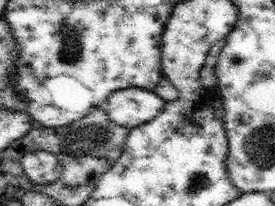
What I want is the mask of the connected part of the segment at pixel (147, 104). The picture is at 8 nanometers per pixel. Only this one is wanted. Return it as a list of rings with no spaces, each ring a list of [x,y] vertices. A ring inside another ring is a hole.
[[[138,87],[117,90],[106,101],[104,109],[109,119],[127,129],[152,121],[166,106],[166,101],[154,91]]]

